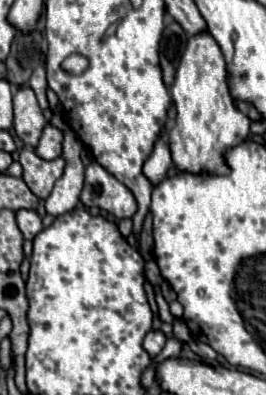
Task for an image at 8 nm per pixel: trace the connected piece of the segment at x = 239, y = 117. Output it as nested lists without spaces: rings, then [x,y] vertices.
[[[200,31],[188,39],[170,91],[178,109],[176,125],[168,133],[174,165],[190,173],[226,173],[228,167],[222,163],[222,153],[240,145],[248,137],[250,119],[238,111],[234,97],[230,95],[224,55],[208,31]]]

